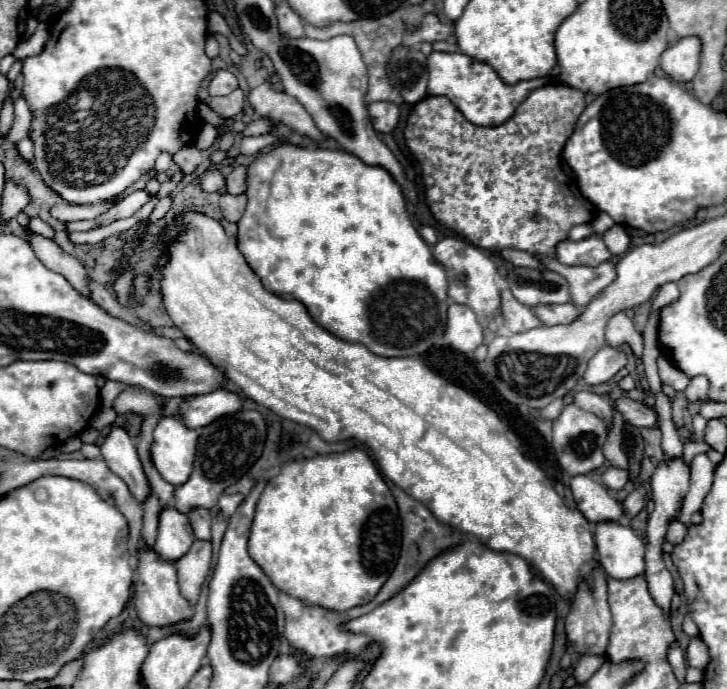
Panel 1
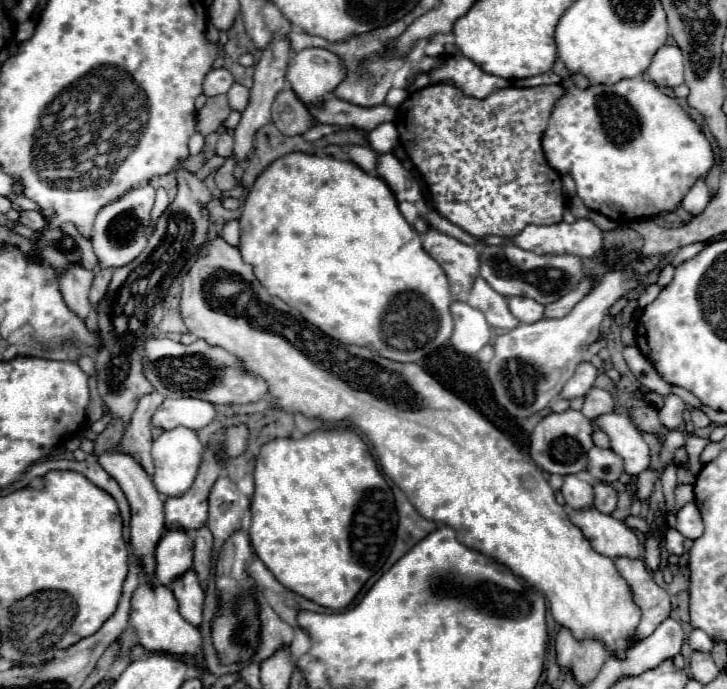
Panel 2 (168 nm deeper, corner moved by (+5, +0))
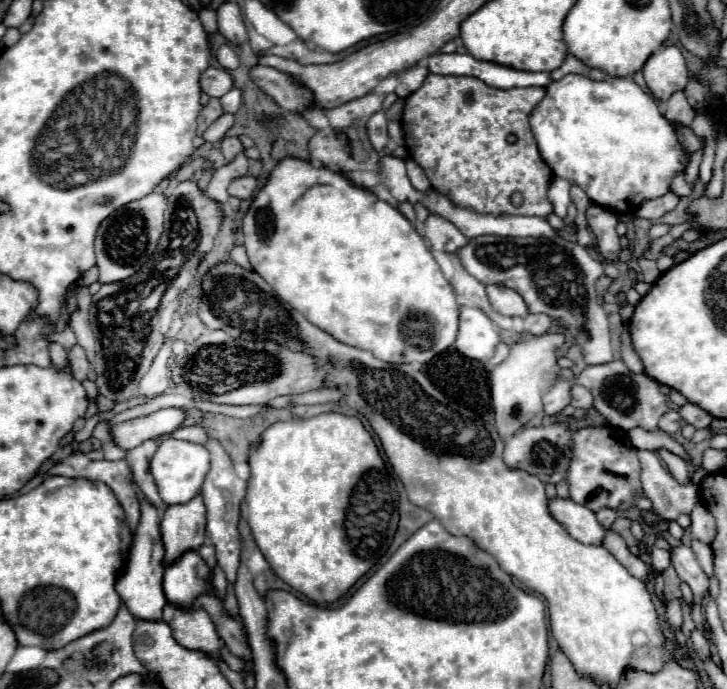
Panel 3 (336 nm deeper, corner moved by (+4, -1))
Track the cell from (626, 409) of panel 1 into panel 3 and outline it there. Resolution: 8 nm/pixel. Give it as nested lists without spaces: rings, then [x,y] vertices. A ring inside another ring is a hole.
[[[576,384],[574,390],[572,390],[572,402],[570,402],[570,404],[572,404],[574,408],[584,408],[584,410],[588,410],[588,408],[592,408],[592,404],[594,404],[594,396],[592,396],[592,392],[590,392],[588,388]]]

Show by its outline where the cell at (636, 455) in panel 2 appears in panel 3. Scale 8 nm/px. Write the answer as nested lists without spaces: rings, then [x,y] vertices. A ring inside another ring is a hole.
[[[636,450],[636,454],[640,460],[642,490],[650,498],[654,510],[664,520],[676,520],[682,512],[690,514],[698,504],[698,486],[694,482],[680,486],[674,476],[662,468],[656,452]]]

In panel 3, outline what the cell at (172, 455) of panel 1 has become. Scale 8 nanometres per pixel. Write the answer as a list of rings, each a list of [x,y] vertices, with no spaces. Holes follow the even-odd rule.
[[[168,436],[168,438],[164,438],[160,442],[160,446],[158,446],[158,450],[156,450],[156,454],[154,454],[152,462],[150,462],[150,470],[152,470],[152,476],[156,480],[160,498],[168,506],[186,504],[194,494],[198,494],[208,468],[210,468],[208,450],[202,444],[176,440],[174,436]]]

